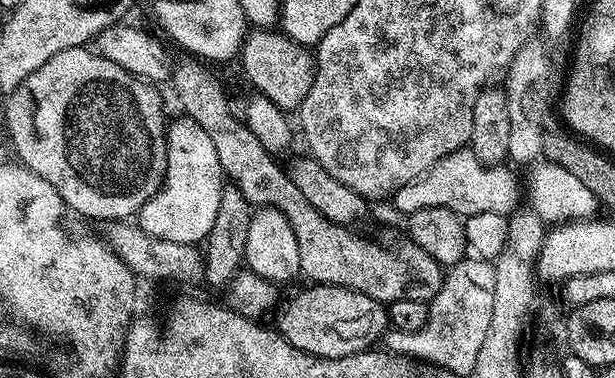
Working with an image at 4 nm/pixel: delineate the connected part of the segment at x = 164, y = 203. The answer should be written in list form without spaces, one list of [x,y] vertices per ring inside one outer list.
[[[179,117],[171,118],[166,128],[166,172],[162,178],[162,187],[139,209],[136,216],[137,226],[152,237],[163,238],[164,241],[201,244],[212,233],[212,224],[216,222],[216,209],[220,209],[220,197],[224,186],[224,176],[220,157],[216,157],[216,148],[208,133],[196,125],[196,121]]]

